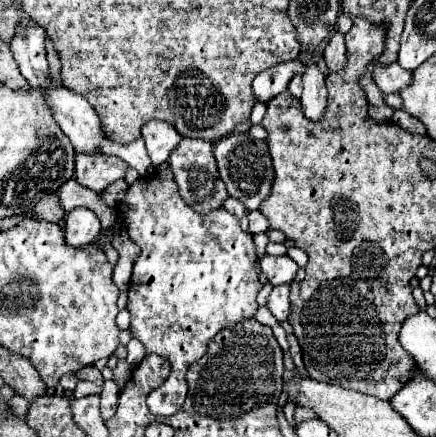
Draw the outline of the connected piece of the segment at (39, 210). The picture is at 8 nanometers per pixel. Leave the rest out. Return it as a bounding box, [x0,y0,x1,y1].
[33,194,65,222]

